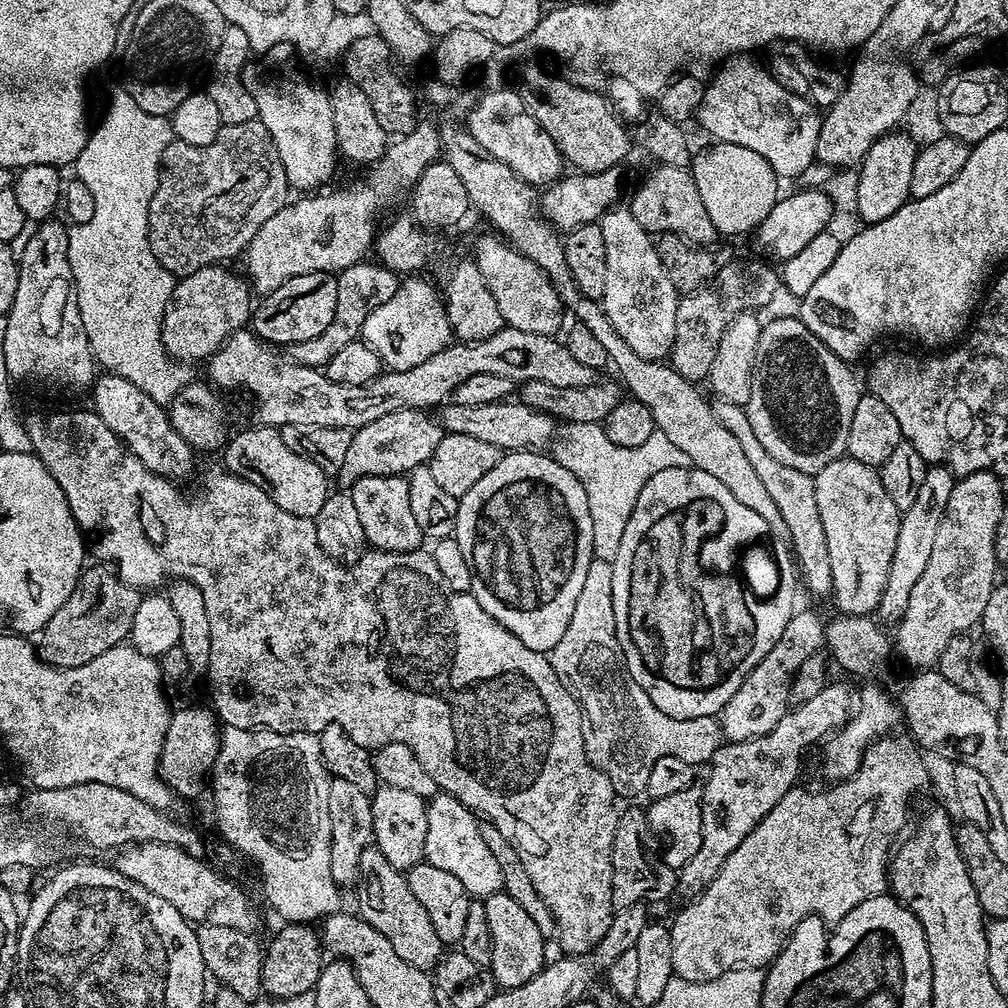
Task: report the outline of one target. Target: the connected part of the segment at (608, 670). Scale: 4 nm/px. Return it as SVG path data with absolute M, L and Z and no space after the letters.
M593 559L586 570L582 590L578 593L578 602L574 602L574 614L570 614L570 626L566 626L566 634L558 638L558 646L554 646L550 653L554 674L566 686L577 702L580 712L584 715L584 745L590 762L614 786L617 797L636 796L646 789L646 782L650 778L650 770L658 758L677 756L682 762L690 762L693 766L704 766L711 761L714 750L718 750L722 743L720 721L714 716L702 718L670 718L670 714L662 714L654 702L634 682L630 670L624 661L622 646L618 642L616 623L614 622L614 570L611 560Z

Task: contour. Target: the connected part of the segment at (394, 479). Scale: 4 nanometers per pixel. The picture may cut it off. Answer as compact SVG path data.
M363 476L350 485L350 495L362 521L368 544L378 552L414 552L425 536L410 508L410 486L404 476Z

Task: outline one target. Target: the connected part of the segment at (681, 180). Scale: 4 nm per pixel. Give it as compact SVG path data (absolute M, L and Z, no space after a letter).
M660 164L652 172L649 180L640 184L640 189L632 196L630 210L638 223L647 228L649 233L663 234L672 232L690 244L697 246L715 245L718 233L710 215L706 212L706 205L698 192L698 186L688 168L679 168L669 164Z

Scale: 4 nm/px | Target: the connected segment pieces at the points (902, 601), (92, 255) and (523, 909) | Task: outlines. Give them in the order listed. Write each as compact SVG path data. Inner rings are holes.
M943 466L929 467L926 478L922 478L922 487L918 490L910 510L903 512L898 528L898 543L894 548L894 558L890 564L890 574L886 582L886 590L882 592L880 604L875 615L884 626L895 626L904 616L906 606L910 602L910 594L922 578L922 570L926 570L926 562L934 551L934 541L938 534L938 526L942 526L942 514L946 514L946 506L950 506L950 494L954 494L957 477Z
M120 86L108 96L108 109L104 121L91 129L82 154L74 165L75 175L94 194L94 218L85 224L77 224L68 234L70 270L74 285L75 302L82 314L82 326L92 347L96 363L113 377L134 382L140 390L146 390L150 398L167 405L177 399L181 388L193 379L187 363L170 358L162 340L162 322L172 302L172 291L177 286L177 277L166 270L154 258L148 237L148 211L160 181L160 159L166 146L174 139L172 121L166 116L151 116L134 102L127 87Z
M501 890L483 899L486 906L486 920L490 925L491 962L488 970L501 989L525 984L538 975L546 964L544 938L537 922L525 905L514 901Z

